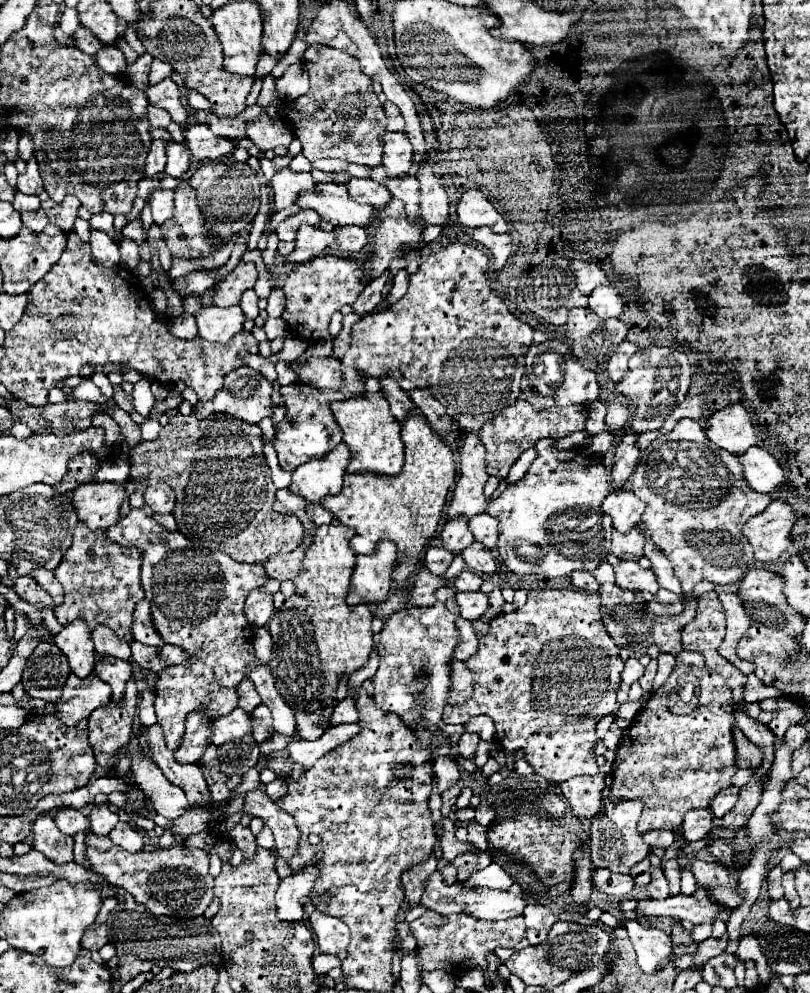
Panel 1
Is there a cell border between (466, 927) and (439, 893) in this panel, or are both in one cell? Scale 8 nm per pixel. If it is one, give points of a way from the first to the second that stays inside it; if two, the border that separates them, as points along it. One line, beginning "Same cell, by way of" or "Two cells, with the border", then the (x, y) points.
Two cells, with the border (428, 909), (440, 915), (448, 916), (454, 913), (464, 913), (464, 915), (486, 921), (501, 921), (524, 916)

